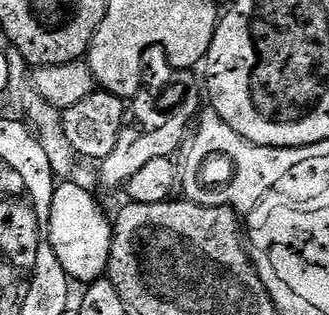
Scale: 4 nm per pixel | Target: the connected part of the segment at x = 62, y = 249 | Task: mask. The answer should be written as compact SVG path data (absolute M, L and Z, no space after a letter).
M62 183L55 187L50 219L50 240L71 281L93 282L107 275L110 251L114 245L114 226L111 217L106 217L105 210L98 205L97 198L88 189L81 188L78 184Z

